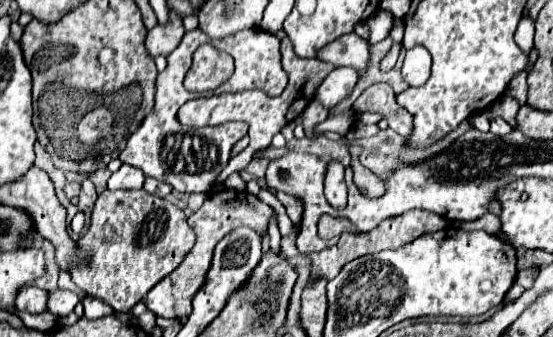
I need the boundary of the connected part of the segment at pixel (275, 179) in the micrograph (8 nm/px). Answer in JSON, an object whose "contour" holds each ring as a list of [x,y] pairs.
{"contour":[[[289,152],[283,158],[275,160],[269,164],[267,168],[267,186],[271,190],[281,190],[289,196],[295,196],[297,200],[303,202],[303,218],[301,218],[301,230],[297,236],[297,248],[301,254],[311,254],[317,250],[325,250],[337,244],[337,236],[331,240],[321,240],[317,236],[317,226],[315,222],[319,220],[321,214],[331,214],[335,216],[335,208],[327,202],[325,194],[323,194],[323,176],[325,176],[325,162],[313,154],[303,154],[303,152]]]}

